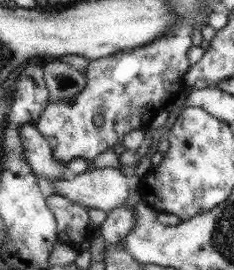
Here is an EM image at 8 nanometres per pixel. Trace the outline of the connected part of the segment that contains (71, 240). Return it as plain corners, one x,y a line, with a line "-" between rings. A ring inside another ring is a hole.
51,194
46,198
46,203
49,206
49,209
53,212
57,223
58,230
58,242
60,246
71,247
75,251
80,252
88,248
88,243
92,233
99,229
97,225
94,225
89,218
88,208
77,204
69,200
65,196
59,196
59,194

